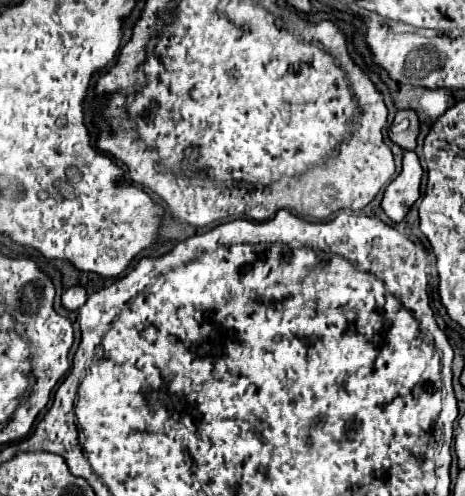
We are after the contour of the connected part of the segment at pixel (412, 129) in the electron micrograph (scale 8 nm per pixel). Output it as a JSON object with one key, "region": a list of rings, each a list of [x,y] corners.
{"region":[[[397,111],[389,129],[391,129],[389,139],[395,145],[399,145],[405,151],[415,149],[415,139],[419,135],[419,121],[417,121],[415,111]]]}

